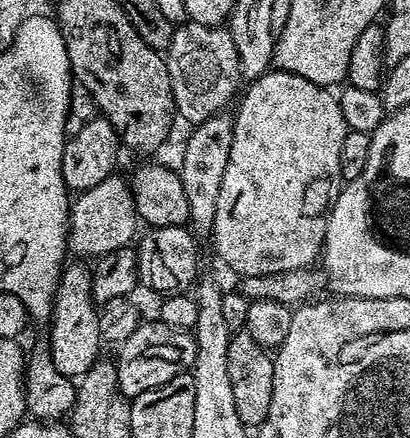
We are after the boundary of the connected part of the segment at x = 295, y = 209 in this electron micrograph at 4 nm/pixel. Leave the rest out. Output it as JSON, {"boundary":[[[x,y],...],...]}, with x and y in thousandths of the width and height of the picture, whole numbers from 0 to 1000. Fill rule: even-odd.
{"boundary":[[[678,158],[654,160],[649,171],[637,171],[627,180],[610,183],[602,210],[590,210],[588,224],[580,228],[578,242],[583,240],[583,272],[578,263],[578,285],[568,295],[568,331],[559,340],[559,377],[549,377],[549,404],[539,404],[539,441],[529,447],[529,495],[524,498],[524,523],[520,530],[520,557],[524,555],[524,573],[544,589],[544,600],[554,610],[566,610],[576,619],[576,630],[590,632],[600,628],[651,628],[676,626],[688,619],[727,619],[737,621],[759,598],[780,589],[788,553],[793,550],[793,532],[798,530],[798,511],[802,507],[802,484],[807,479],[807,466],[832,427],[832,411],[827,404],[827,388],[832,386],[832,322],[841,322],[846,311],[846,288],[841,285],[841,267],[832,267],[827,256],[827,228],[800,201],[776,199],[763,194],[763,185],[744,185],[744,176],[724,176],[715,167],[702,162],[685,162]]]}

